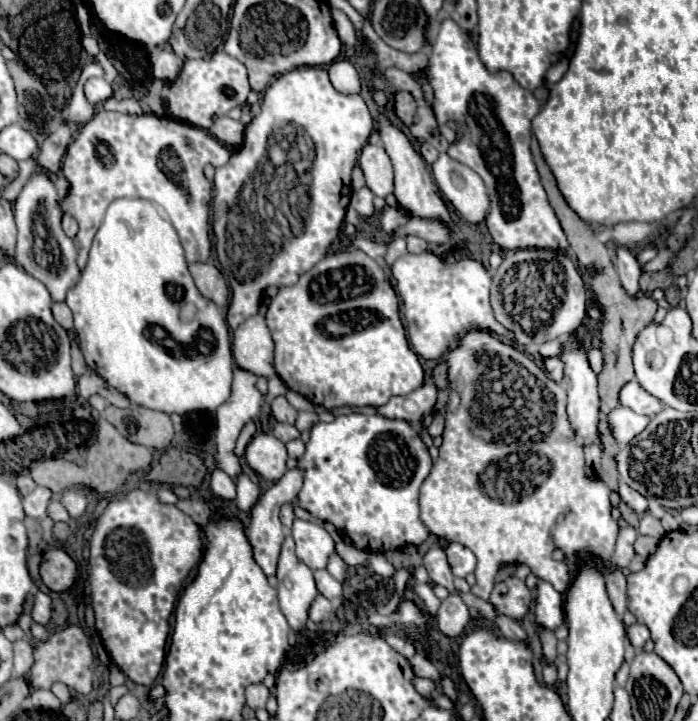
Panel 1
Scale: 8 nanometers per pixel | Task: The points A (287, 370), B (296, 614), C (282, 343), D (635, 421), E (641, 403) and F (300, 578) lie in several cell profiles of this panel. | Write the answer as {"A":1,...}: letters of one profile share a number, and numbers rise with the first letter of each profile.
{"A":1,"B":2,"C":1,"D":3,"E":4,"F":2}

